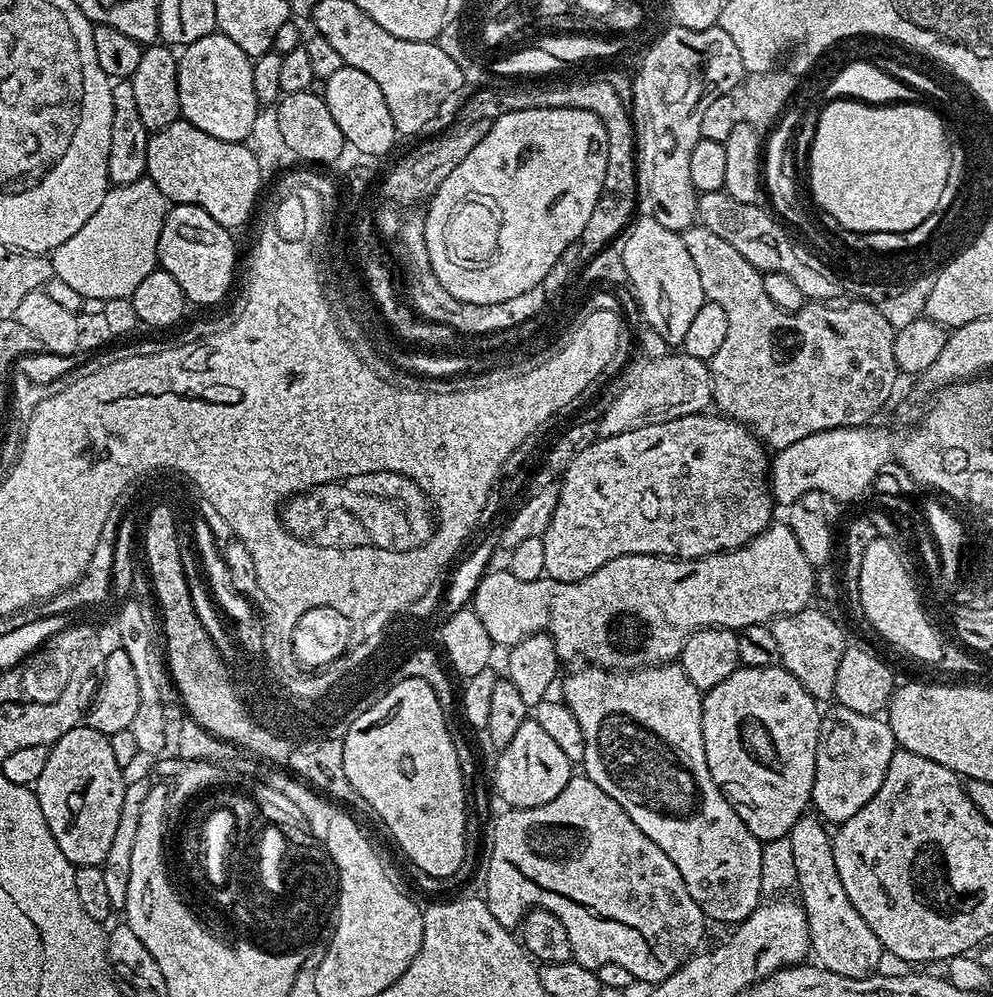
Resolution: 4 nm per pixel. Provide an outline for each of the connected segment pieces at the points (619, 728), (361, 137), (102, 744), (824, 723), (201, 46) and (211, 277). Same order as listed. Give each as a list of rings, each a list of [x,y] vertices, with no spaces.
[[[676,662],[627,674],[595,666],[577,668],[580,669],[564,680],[562,699],[578,720],[582,742],[586,742],[583,775],[602,786],[602,790],[630,814],[630,822],[678,866],[678,874],[682,874],[686,890],[690,890],[690,898],[698,902],[709,921],[717,920],[729,926],[741,924],[762,903],[760,875],[764,849],[761,840],[750,834],[742,818],[738,818],[710,774],[702,734],[704,701],[700,689],[686,678]]]
[[[347,66],[337,70],[335,74],[330,74],[323,98],[330,114],[334,114],[334,122],[338,122],[338,130],[342,130],[345,141],[364,152],[365,157],[384,156],[395,146],[398,133],[394,126],[394,118],[390,118],[390,106],[386,106],[386,98],[382,98],[382,90],[378,90],[378,82],[374,82],[370,74],[362,74],[362,70],[354,70]]]
[[[81,726],[70,730],[70,734],[62,734],[62,738],[58,738],[58,742],[49,747],[46,767],[42,774],[38,774],[34,791],[38,806],[42,806],[42,818],[46,818],[46,826],[50,826],[54,842],[58,842],[58,850],[62,850],[62,854],[66,854],[66,858],[74,866],[79,866],[83,860],[93,860],[96,864],[103,865],[110,850],[110,841],[118,827],[126,787],[124,776],[125,769],[118,766],[114,750],[110,750],[108,737],[93,728]]]
[[[832,706],[829,712],[827,709],[820,718],[820,737],[811,807],[832,826],[843,824],[846,818],[854,818],[854,814],[858,814],[858,810],[862,810],[862,806],[866,806],[866,802],[870,802],[870,798],[878,794],[878,786],[882,786],[882,778],[886,778],[886,766],[890,766],[890,758],[896,751],[898,745],[887,719],[880,716],[854,714],[854,710],[846,710],[839,706]]]
[[[218,30],[206,38],[198,38],[198,42],[187,45],[178,56],[178,98],[181,117],[198,126],[198,130],[226,142],[238,144],[247,141],[258,113],[250,58]]]
[[[178,204],[168,209],[168,216],[164,220],[164,225],[162,226],[162,234],[158,238],[158,246],[156,247],[156,258],[159,264],[159,267],[163,271],[170,274],[170,278],[174,278],[174,282],[178,282],[178,286],[182,286],[182,294],[184,295],[185,301],[189,305],[192,304],[216,304],[224,295],[228,292],[228,287],[232,284],[232,271],[237,271],[238,260],[236,264],[236,244],[232,241],[233,233],[229,229],[224,228],[218,222],[214,222],[214,218],[210,218],[210,214],[206,214],[206,210],[202,210],[198,206],[193,204]]]

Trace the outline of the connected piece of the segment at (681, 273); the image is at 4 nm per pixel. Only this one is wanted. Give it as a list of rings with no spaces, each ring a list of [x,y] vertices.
[[[650,215],[641,217],[627,229],[628,237],[622,241],[624,269],[636,291],[636,300],[644,311],[643,323],[654,329],[669,346],[680,346],[686,338],[690,321],[706,303],[702,282],[698,279],[698,270],[694,270],[683,235],[666,230],[666,226],[658,226]]]

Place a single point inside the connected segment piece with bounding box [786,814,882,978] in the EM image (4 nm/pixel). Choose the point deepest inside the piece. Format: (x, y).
(838, 935)

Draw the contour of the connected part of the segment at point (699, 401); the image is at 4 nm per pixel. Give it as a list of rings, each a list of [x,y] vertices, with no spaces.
[[[680,350],[663,356],[640,358],[637,364],[625,370],[624,381],[616,397],[609,402],[604,417],[598,420],[598,432],[600,436],[626,434],[647,424],[657,424],[663,419],[673,420],[707,413],[713,404],[712,370],[705,361],[686,356]]]

